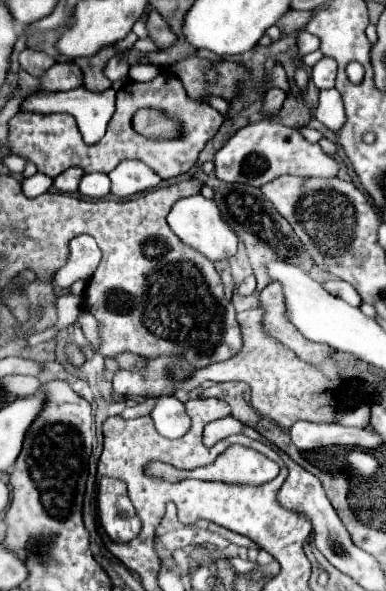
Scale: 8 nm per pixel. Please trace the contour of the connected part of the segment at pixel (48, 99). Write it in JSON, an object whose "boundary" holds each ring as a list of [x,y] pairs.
{"boundary":[[[76,87],[72,91],[60,91],[60,93],[34,93],[30,95],[24,103],[22,103],[22,111],[32,111],[32,113],[56,113],[56,111],[62,111],[62,113],[70,113],[76,123],[78,123],[78,129],[84,133],[84,141],[94,145],[98,143],[104,133],[106,133],[106,125],[108,121],[112,119],[112,113],[114,113],[114,101],[116,101],[116,91],[114,89],[106,89],[106,91],[100,91],[100,93],[94,93],[94,91],[88,91],[86,87]]]}

